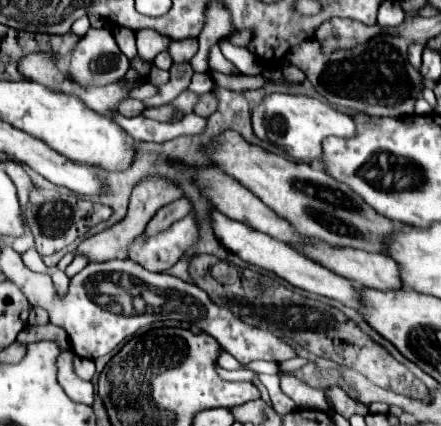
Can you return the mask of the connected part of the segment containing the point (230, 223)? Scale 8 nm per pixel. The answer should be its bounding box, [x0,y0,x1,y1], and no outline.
[209,210,357,306]

